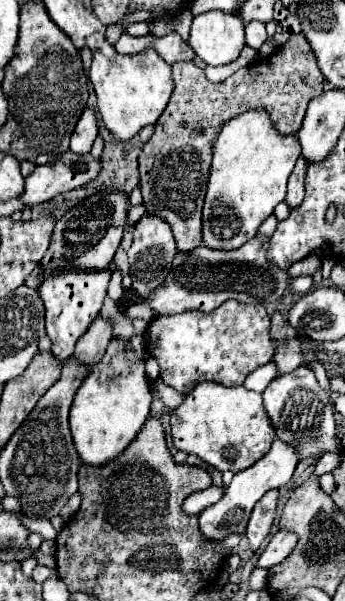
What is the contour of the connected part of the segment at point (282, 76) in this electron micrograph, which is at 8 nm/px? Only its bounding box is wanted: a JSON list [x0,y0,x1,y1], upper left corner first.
[139,33,323,253]

